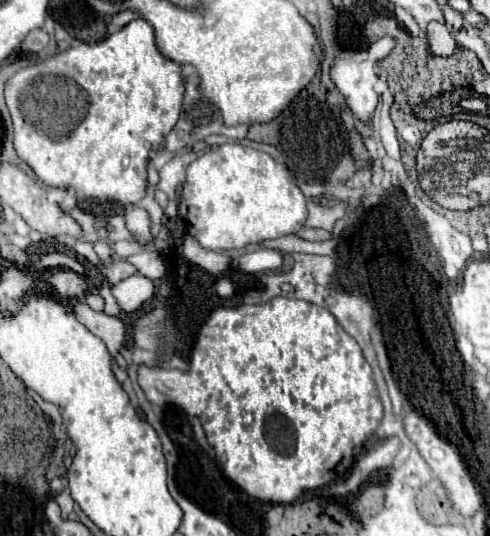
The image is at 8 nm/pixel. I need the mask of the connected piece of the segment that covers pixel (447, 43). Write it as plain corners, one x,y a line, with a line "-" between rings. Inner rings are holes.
430,22
426,26
426,40
428,40
428,48
434,56
452,56
454,54
456,40
444,24
432,24

